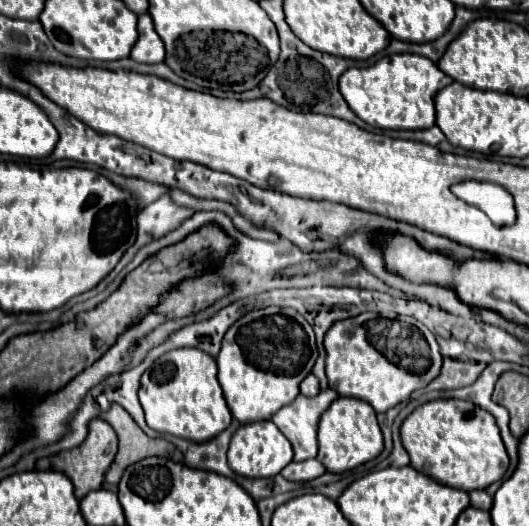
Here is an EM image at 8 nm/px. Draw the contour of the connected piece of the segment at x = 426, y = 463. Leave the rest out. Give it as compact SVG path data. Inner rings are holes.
M450 398L450 400L426 402L408 414L408 418L402 422L400 432L402 432L402 444L408 450L410 460L412 460L410 466L416 468L418 472L438 480L440 484L446 484L446 486L452 486L452 488L458 488L464 492L480 490L480 488L486 488L492 482L500 480L508 468L508 454L506 454L504 442L500 438L500 430L496 426L494 416L488 410L476 406L468 400Z

